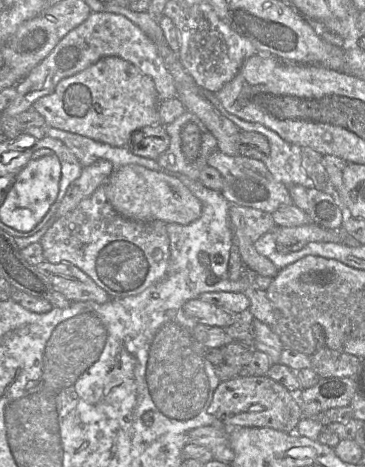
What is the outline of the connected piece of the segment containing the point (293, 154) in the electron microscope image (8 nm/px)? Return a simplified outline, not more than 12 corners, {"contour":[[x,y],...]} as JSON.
{"contour":[[214,93],[202,94],[241,130],[267,138],[262,162],[276,181],[314,187],[302,167],[300,146],[264,125],[229,113]]}

